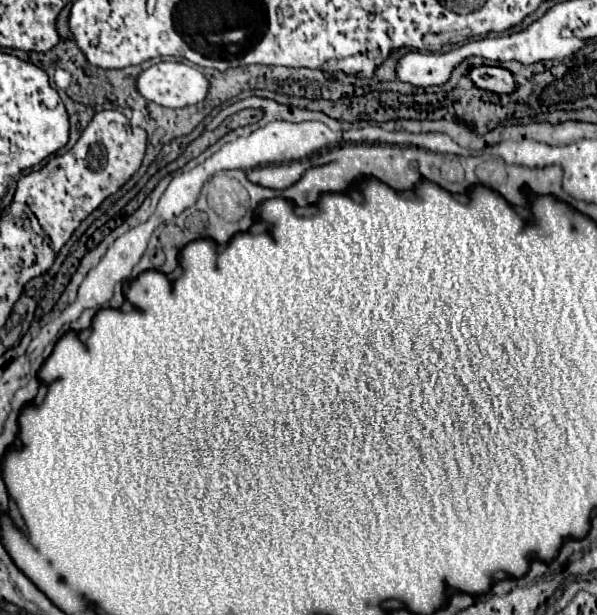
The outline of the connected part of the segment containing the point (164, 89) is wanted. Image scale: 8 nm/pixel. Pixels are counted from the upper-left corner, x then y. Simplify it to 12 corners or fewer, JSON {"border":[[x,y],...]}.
{"border":[[184,62],[138,76],[150,102],[182,108],[206,98],[208,80]]}

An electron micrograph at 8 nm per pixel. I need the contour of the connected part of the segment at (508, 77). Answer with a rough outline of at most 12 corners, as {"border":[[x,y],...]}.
{"border":[[494,66],[472,68],[474,86],[494,94],[516,88],[512,74]]}

